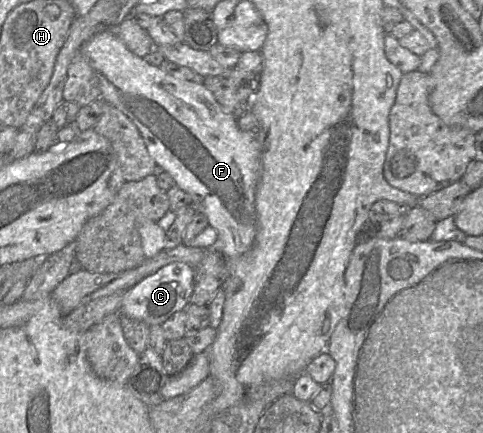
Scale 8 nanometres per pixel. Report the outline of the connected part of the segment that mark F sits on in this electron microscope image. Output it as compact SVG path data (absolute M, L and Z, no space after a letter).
M105 29L93 37L91 37L84 46L82 46L80 52L83 52L86 56L87 61L95 71L98 78L98 85L100 89L100 99L106 104L118 109L125 114L138 128L147 150L156 165L161 167L164 172L169 173L174 179L176 185L185 191L191 198L191 205L196 209L197 212L203 213L209 222L209 226L213 227L218 233L218 240L216 244L216 250L219 250L226 260L240 257L247 253L253 246L256 232L256 208L255 208L255 195L256 188L261 176L261 151L258 135L253 132L243 131L238 127L237 116L230 113L222 107L215 99L214 95L205 88L200 81L187 81L173 77L161 67L156 67L148 64L144 59L138 57L136 54L131 52L125 43L116 34L114 29Z

